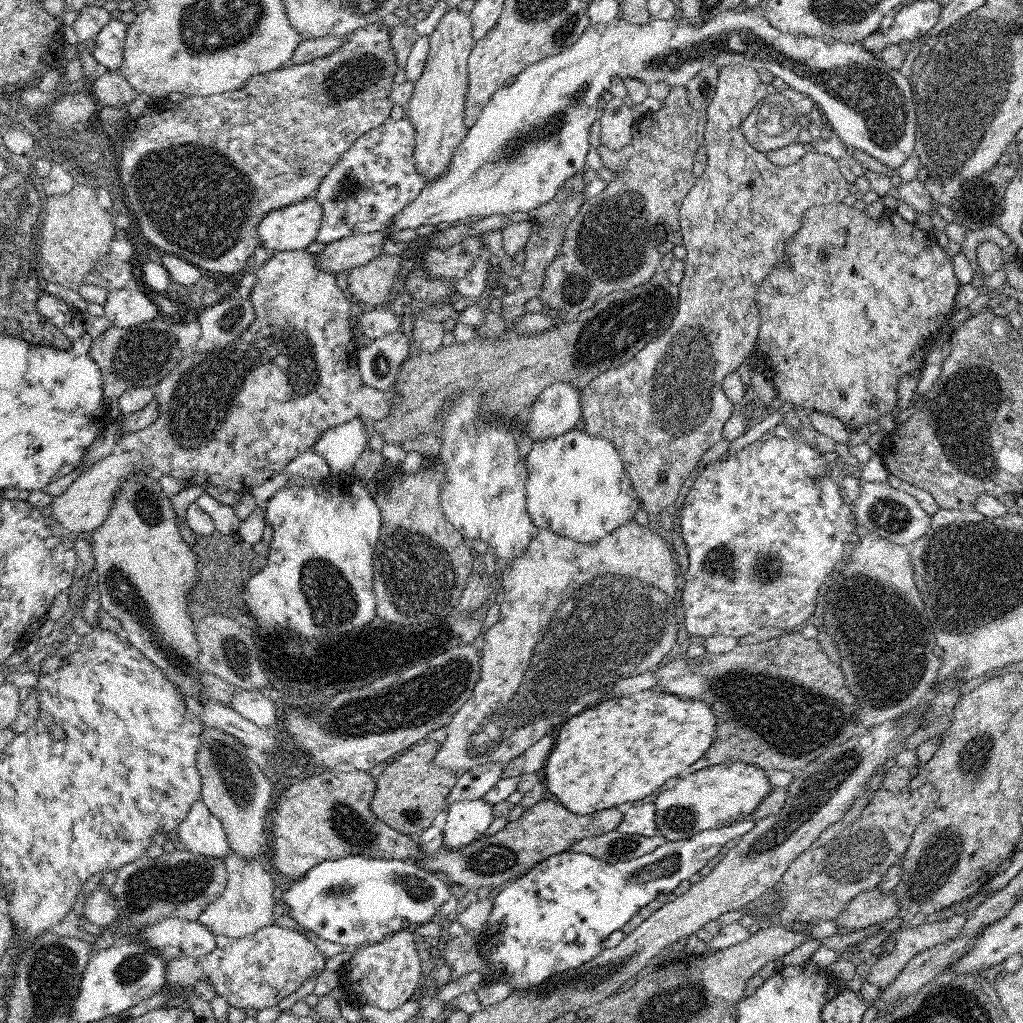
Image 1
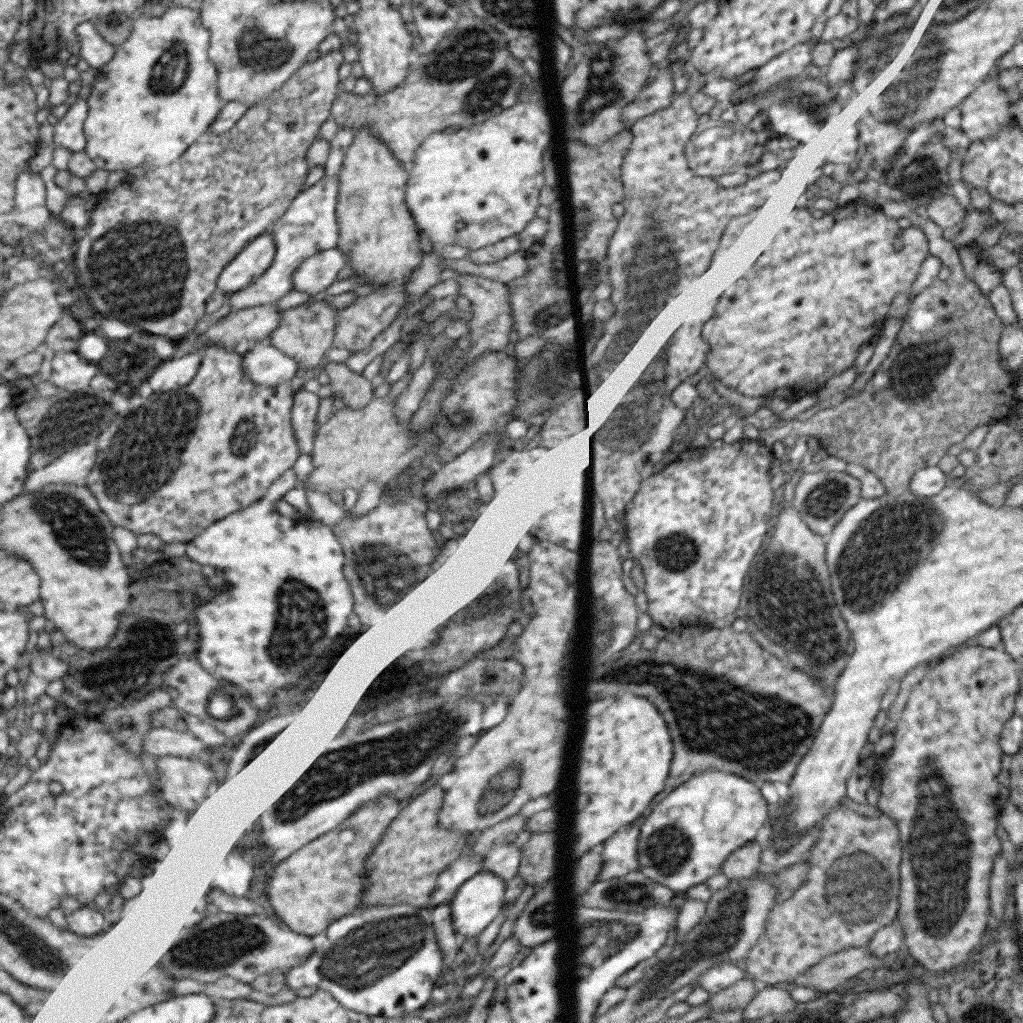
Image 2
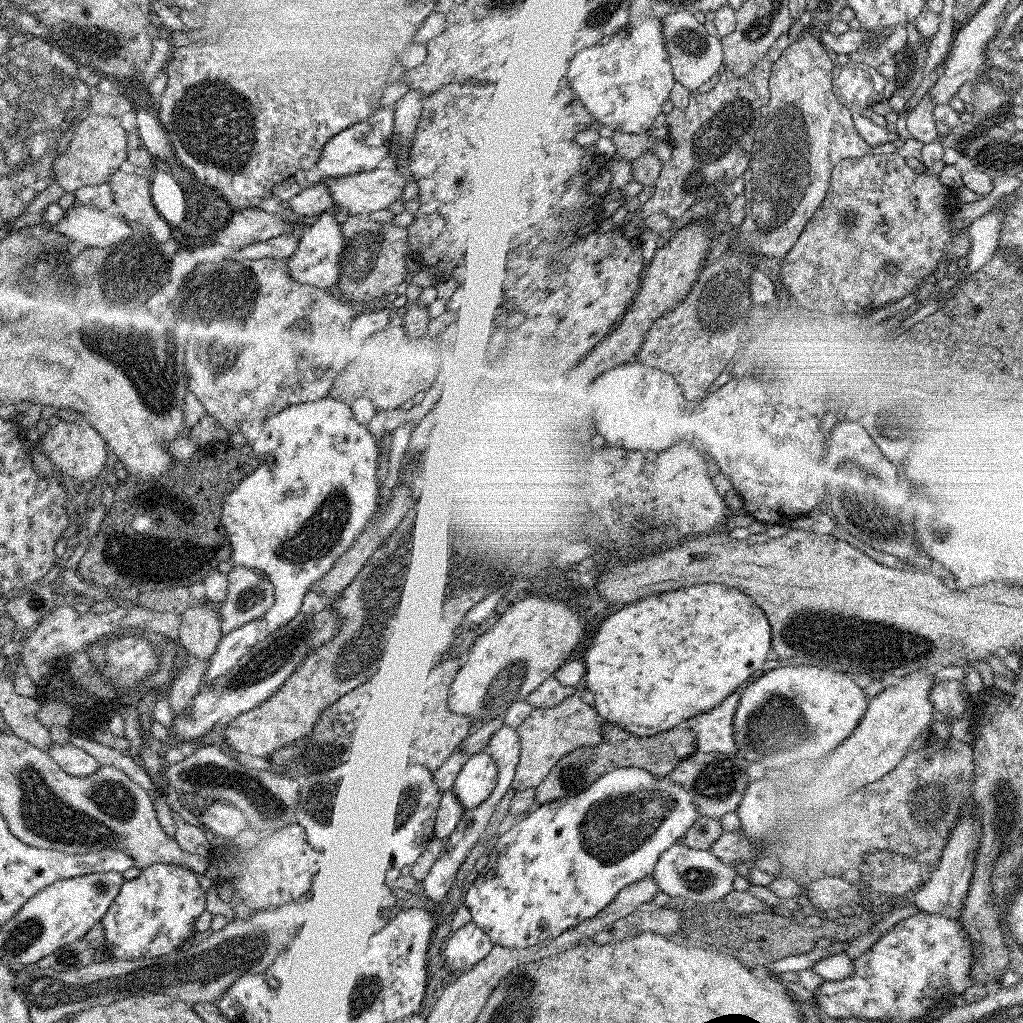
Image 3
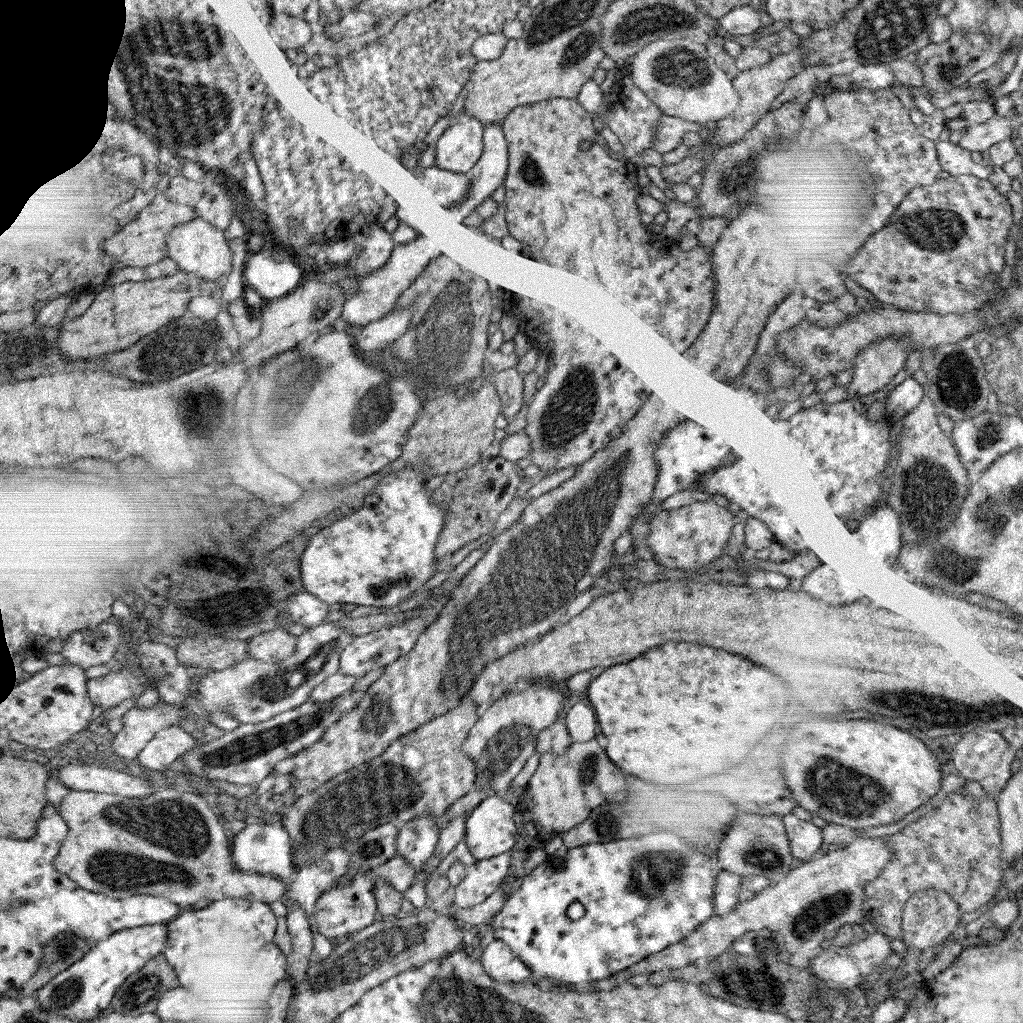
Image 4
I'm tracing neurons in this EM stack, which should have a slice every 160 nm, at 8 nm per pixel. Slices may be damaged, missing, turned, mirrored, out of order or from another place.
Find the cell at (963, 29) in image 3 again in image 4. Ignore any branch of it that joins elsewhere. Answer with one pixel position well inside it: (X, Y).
(977, 139)

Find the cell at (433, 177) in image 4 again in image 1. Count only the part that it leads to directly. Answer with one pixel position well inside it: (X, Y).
(531, 138)

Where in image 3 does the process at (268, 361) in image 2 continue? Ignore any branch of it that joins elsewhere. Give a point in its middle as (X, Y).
(319, 263)

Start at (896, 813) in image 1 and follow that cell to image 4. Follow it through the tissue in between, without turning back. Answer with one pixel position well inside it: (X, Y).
(957, 850)

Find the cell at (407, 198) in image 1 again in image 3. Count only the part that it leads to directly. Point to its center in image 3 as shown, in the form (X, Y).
(313, 201)

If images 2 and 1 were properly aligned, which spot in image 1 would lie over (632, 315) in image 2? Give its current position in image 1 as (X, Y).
(694, 289)

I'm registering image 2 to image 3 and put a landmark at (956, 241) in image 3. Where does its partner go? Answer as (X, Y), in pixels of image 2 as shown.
(877, 286)

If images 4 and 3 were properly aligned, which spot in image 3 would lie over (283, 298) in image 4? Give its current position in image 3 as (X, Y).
(202, 233)

